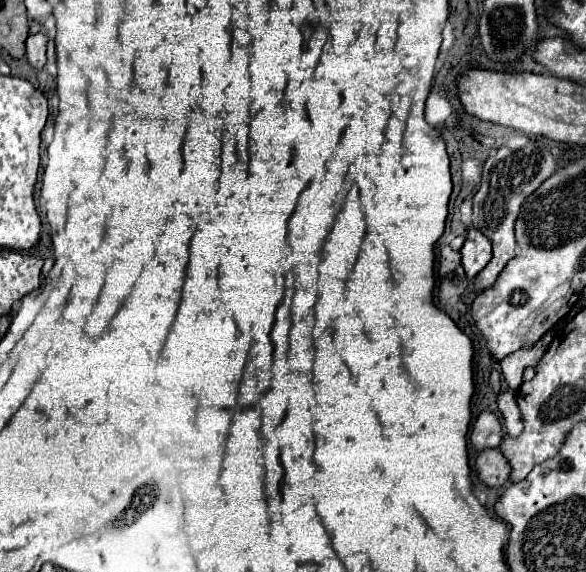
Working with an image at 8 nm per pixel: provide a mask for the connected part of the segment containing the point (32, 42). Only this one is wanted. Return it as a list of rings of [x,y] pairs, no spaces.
[[[35,33],[27,37],[27,61],[35,69],[43,69],[45,65],[45,47],[47,47],[47,35]]]

